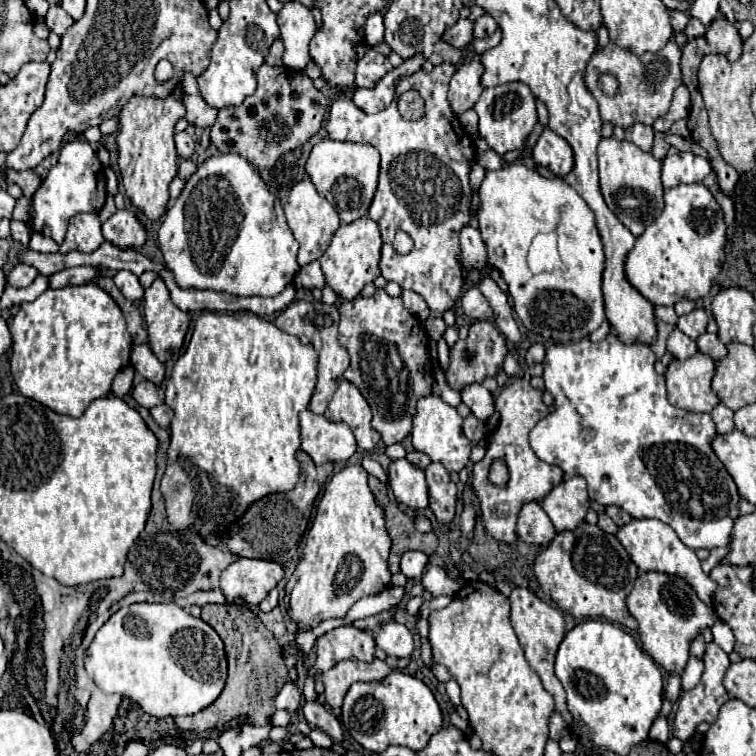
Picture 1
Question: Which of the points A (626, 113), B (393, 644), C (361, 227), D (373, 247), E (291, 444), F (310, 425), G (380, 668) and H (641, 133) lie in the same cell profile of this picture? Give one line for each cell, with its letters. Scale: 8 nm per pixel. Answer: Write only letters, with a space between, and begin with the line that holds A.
A
B
C D
E
F
G
H

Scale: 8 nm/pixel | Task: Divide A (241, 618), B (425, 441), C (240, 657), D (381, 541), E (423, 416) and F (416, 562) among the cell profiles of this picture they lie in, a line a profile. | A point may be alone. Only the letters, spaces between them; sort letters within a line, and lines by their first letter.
A C
B E
D
F

